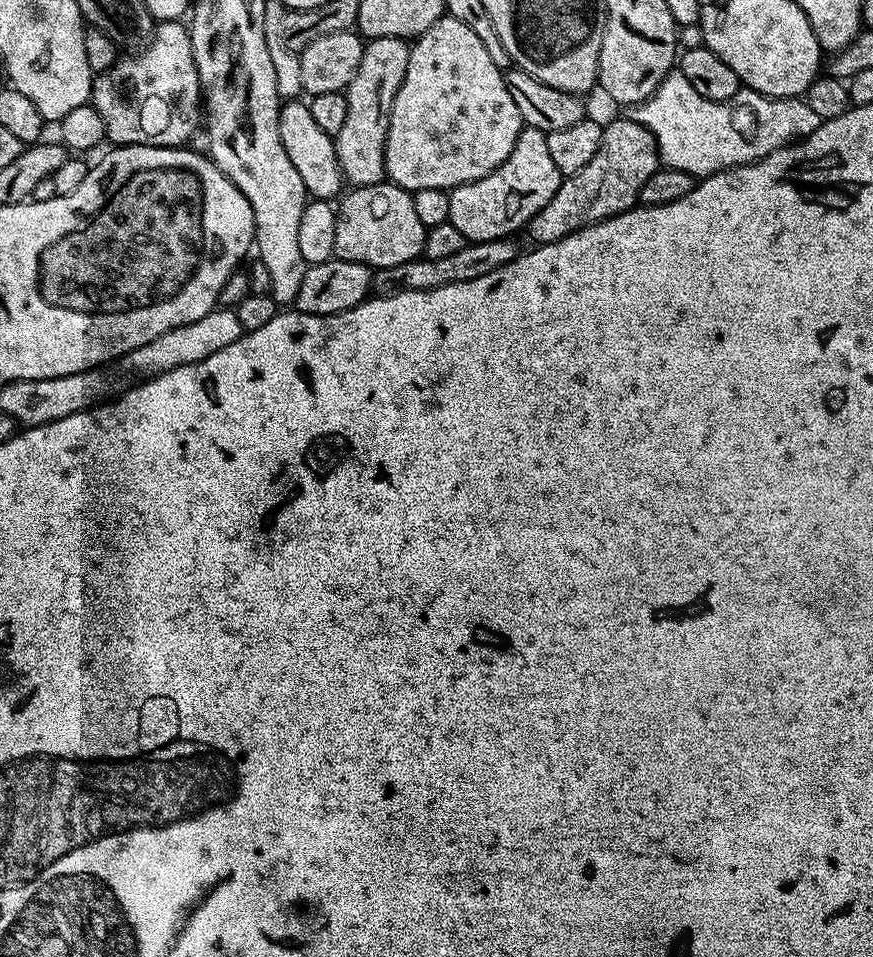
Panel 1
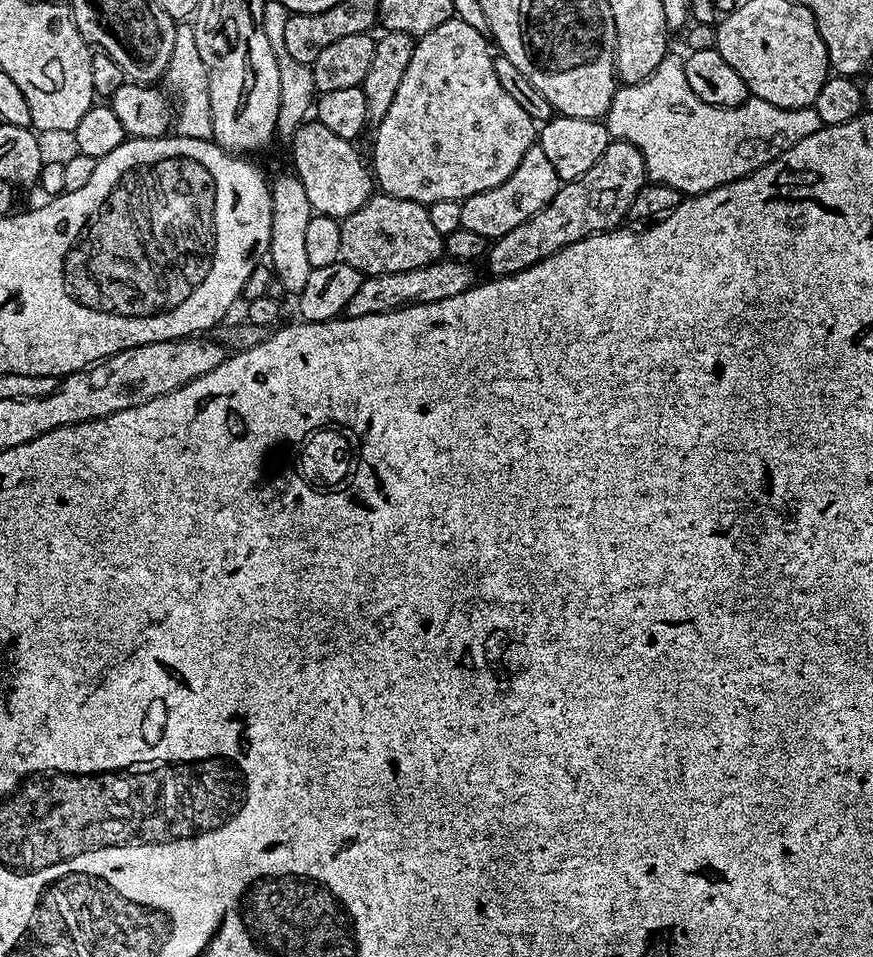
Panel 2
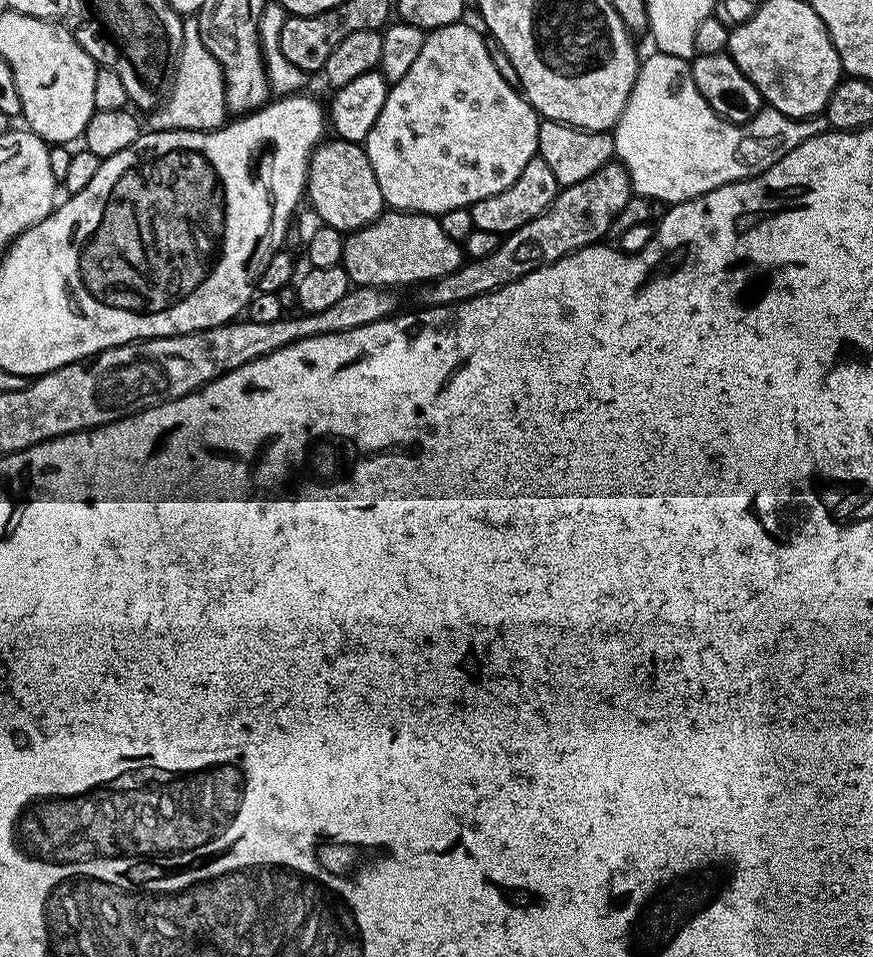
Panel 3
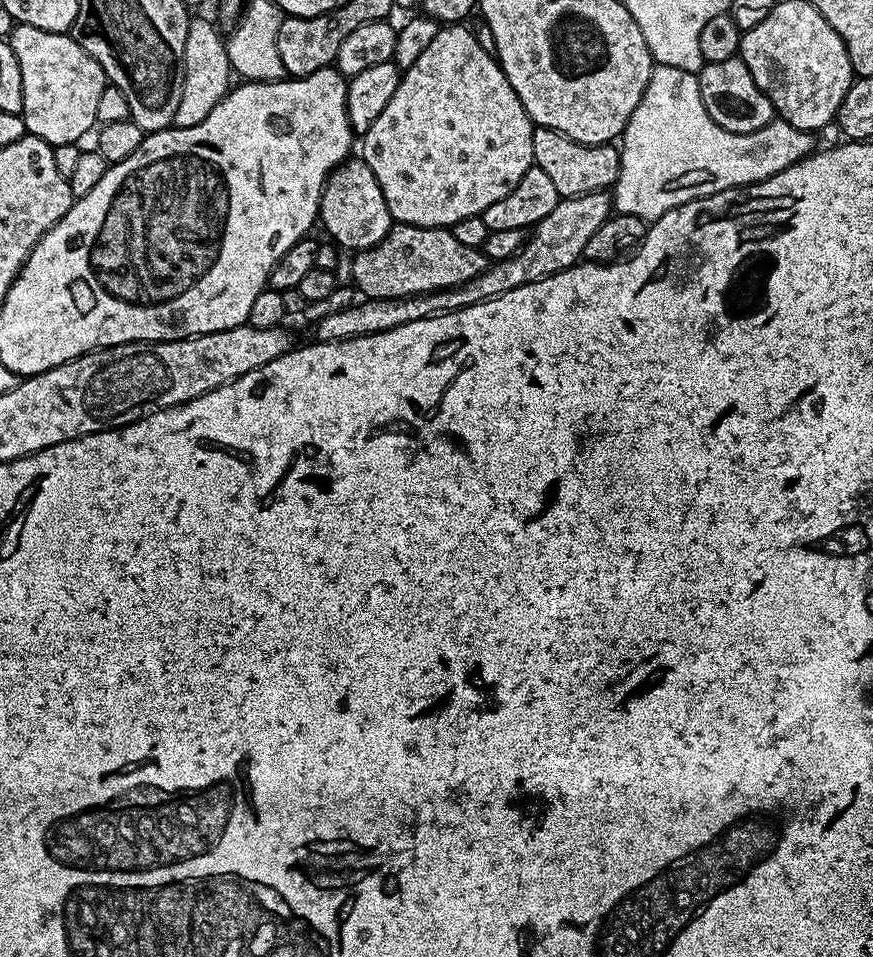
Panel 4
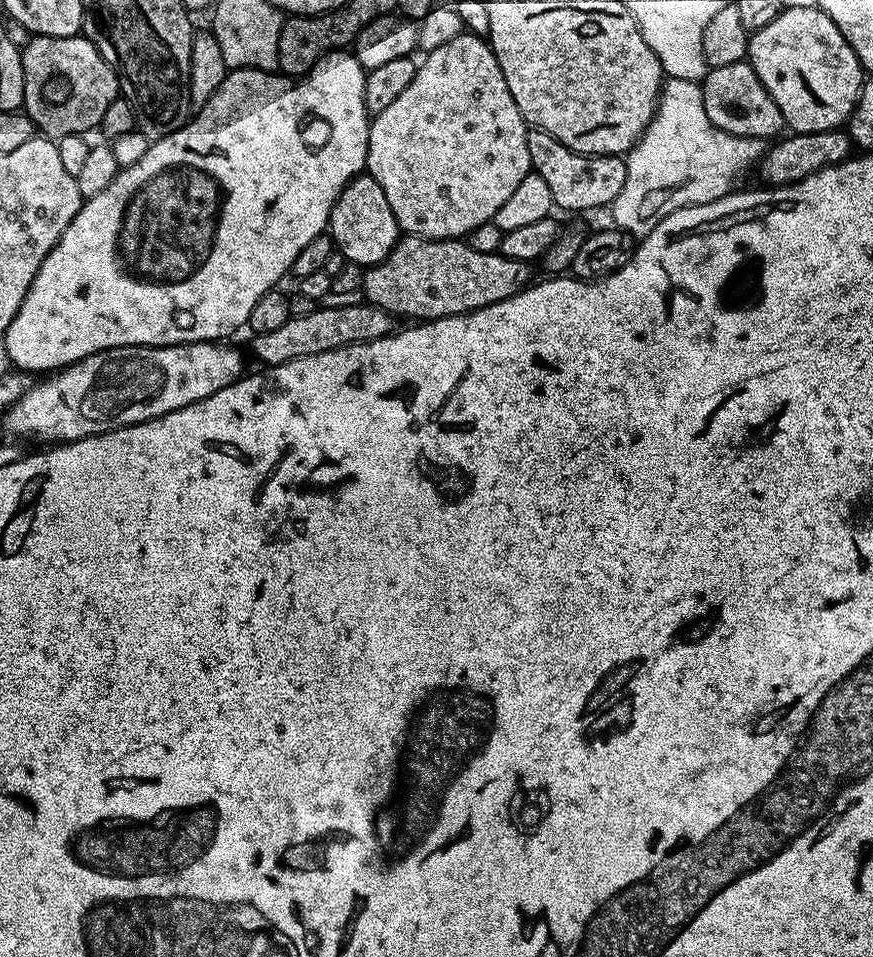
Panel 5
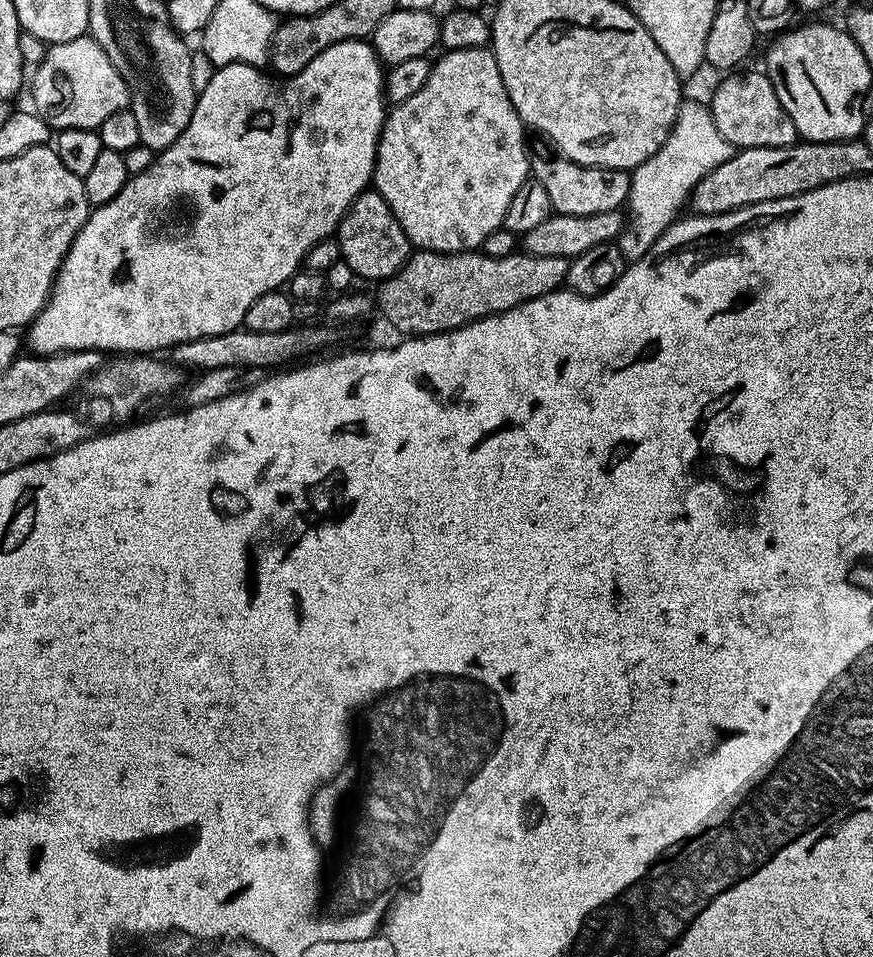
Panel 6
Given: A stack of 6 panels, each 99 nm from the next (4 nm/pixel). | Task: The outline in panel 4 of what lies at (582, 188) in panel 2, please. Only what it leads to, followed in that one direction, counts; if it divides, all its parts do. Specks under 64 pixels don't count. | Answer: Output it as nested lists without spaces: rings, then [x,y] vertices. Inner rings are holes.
[[[607,191],[591,192],[581,196],[565,196],[558,206],[542,218],[536,227],[527,233],[522,250],[509,260],[498,260],[489,263],[488,268],[478,278],[470,278],[470,282],[462,282],[457,288],[443,288],[437,292],[424,292],[420,296],[403,296],[402,298],[365,299],[364,304],[352,304],[349,308],[340,308],[337,312],[328,312],[316,324],[315,339],[321,344],[335,340],[349,340],[355,336],[382,334],[386,330],[394,330],[398,326],[406,326],[409,322],[418,322],[431,316],[445,316],[447,312],[456,312],[466,306],[474,306],[495,296],[506,294],[510,290],[518,290],[518,286],[526,286],[530,282],[538,282],[555,272],[561,272],[581,263],[586,242],[594,235],[594,230],[602,226],[608,217],[613,215],[614,200]]]

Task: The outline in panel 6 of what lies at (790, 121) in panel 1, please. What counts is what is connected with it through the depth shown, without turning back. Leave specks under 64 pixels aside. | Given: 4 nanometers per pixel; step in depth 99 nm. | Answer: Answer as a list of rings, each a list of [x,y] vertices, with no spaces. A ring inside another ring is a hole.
[[[685,103],[681,107],[664,145],[649,160],[631,169],[632,185],[626,205],[630,219],[618,240],[625,261],[638,261],[648,253],[652,243],[664,233],[670,218],[677,215],[675,212],[683,204],[685,207],[689,203],[694,186],[702,182],[710,170],[730,159],[733,151],[732,144],[718,134],[718,126],[714,126],[712,113],[705,105],[703,108],[700,104]]]

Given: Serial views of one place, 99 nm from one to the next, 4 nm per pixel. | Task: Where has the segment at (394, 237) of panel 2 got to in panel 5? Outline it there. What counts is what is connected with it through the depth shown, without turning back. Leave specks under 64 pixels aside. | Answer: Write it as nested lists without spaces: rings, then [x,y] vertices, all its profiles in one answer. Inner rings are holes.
[[[404,234],[397,240],[394,250],[390,250],[390,254],[386,254],[386,258],[382,262],[363,269],[363,299],[367,303],[386,310],[394,317],[403,318],[405,316],[408,319],[405,321],[408,322],[437,320],[485,308],[494,302],[502,302],[506,298],[524,291],[533,279],[532,270],[526,262],[511,260],[501,256],[499,252],[482,254],[479,250],[474,250],[474,246],[470,246],[463,239],[427,240],[421,236]]]

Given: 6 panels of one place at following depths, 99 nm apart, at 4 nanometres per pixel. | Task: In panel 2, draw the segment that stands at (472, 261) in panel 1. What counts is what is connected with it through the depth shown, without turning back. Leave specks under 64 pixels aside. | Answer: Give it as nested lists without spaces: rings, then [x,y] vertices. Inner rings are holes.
[[[441,258],[433,264],[418,266],[418,270],[398,270],[398,274],[374,274],[365,276],[362,286],[358,286],[350,302],[344,308],[344,316],[362,318],[366,314],[382,314],[393,312],[395,308],[407,308],[409,304],[429,304],[442,302],[442,298],[454,298],[454,294],[462,294],[473,284],[478,276],[471,263],[463,260]]]

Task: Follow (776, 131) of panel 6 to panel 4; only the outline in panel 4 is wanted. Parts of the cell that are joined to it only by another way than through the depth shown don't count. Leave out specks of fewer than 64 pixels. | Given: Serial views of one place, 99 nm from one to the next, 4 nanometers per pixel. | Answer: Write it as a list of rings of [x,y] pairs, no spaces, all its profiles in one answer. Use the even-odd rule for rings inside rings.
[[[739,55],[726,58],[726,62],[710,62],[698,73],[700,77],[700,97],[702,106],[706,106],[706,114],[722,126],[722,130],[730,130],[734,134],[750,134],[754,130],[762,130],[774,118],[774,109],[770,98],[754,82],[746,62]]]

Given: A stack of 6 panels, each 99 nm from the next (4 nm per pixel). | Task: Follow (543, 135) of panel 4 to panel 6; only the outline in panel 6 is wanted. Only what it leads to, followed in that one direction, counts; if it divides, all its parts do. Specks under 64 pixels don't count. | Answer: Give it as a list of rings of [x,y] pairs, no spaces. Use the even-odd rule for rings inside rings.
[[[529,139],[526,144],[528,171],[535,180],[542,182],[546,195],[550,197],[553,213],[561,216],[606,214],[606,210],[620,210],[627,205],[632,178],[625,169],[582,166],[557,152],[551,143],[535,139]]]

